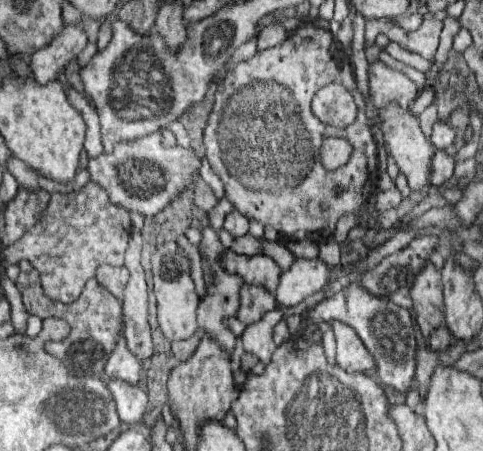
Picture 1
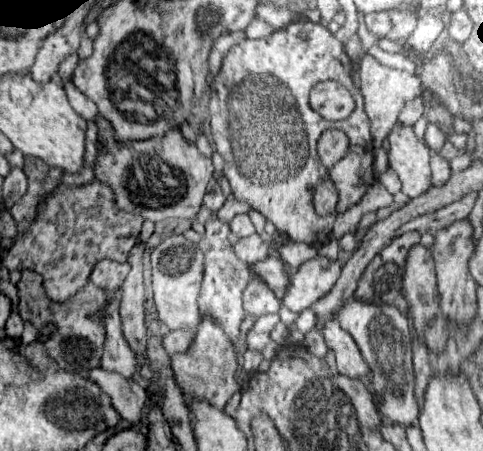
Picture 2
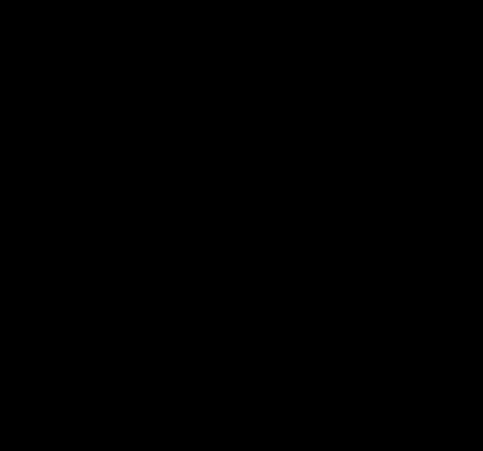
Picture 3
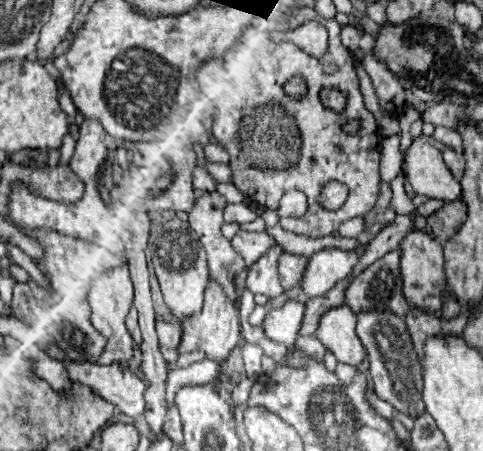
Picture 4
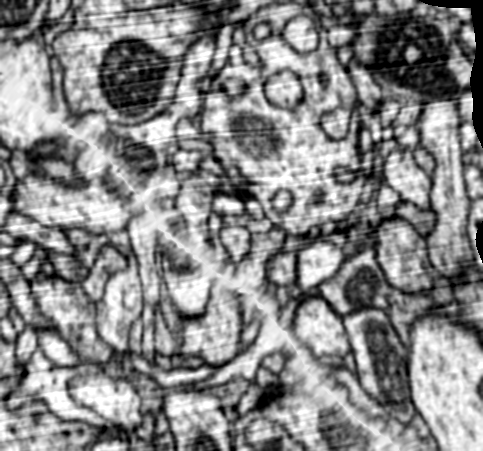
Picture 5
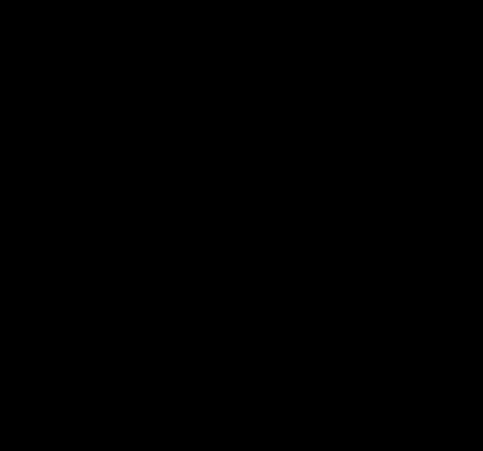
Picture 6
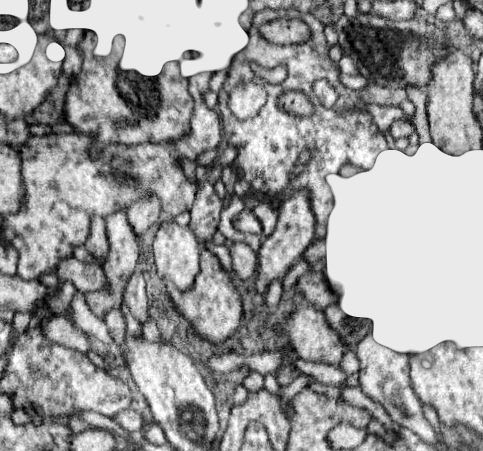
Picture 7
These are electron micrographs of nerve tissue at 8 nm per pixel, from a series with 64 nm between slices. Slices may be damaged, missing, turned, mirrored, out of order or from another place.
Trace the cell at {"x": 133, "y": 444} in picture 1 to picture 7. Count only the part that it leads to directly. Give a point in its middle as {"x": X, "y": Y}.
{"x": 93, "y": 446}

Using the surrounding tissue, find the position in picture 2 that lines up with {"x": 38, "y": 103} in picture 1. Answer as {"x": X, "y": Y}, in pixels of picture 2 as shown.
{"x": 42, "y": 110}

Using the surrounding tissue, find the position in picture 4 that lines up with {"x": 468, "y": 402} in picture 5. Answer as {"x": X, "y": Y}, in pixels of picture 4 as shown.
{"x": 481, "y": 406}

